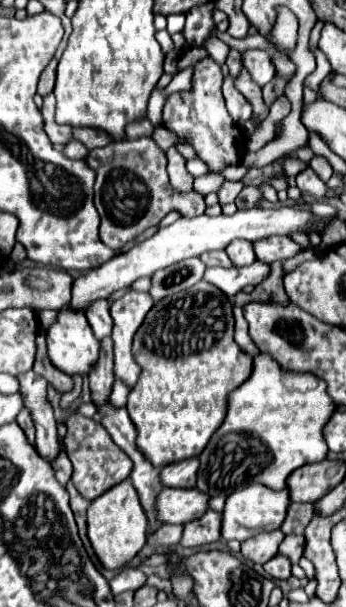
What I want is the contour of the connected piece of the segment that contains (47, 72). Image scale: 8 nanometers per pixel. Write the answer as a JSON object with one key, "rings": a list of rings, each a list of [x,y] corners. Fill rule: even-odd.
{"rings":[[[53,58],[53,60],[47,64],[47,68],[41,72],[41,76],[39,76],[39,88],[37,88],[37,92],[39,92],[41,96],[53,92],[53,86],[55,86],[55,68],[57,68],[57,60]]]}

